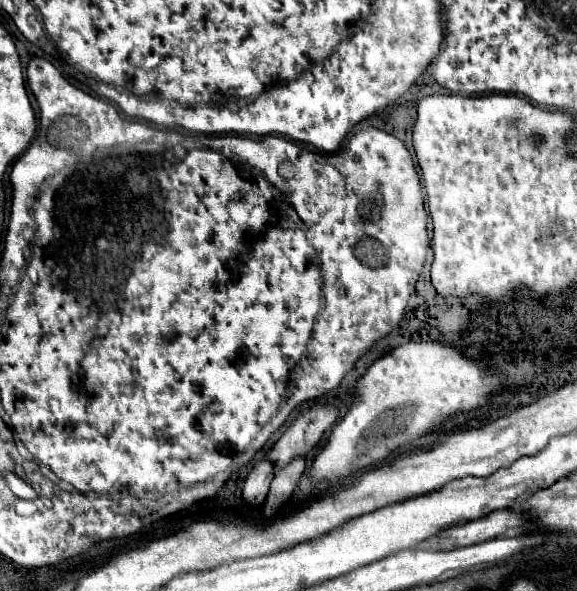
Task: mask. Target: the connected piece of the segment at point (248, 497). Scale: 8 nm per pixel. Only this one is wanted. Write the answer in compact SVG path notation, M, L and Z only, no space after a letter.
M260 461L254 471L248 475L244 489L242 489L242 499L250 507L258 507L264 503L268 495L268 487L272 481L272 465L268 461Z

